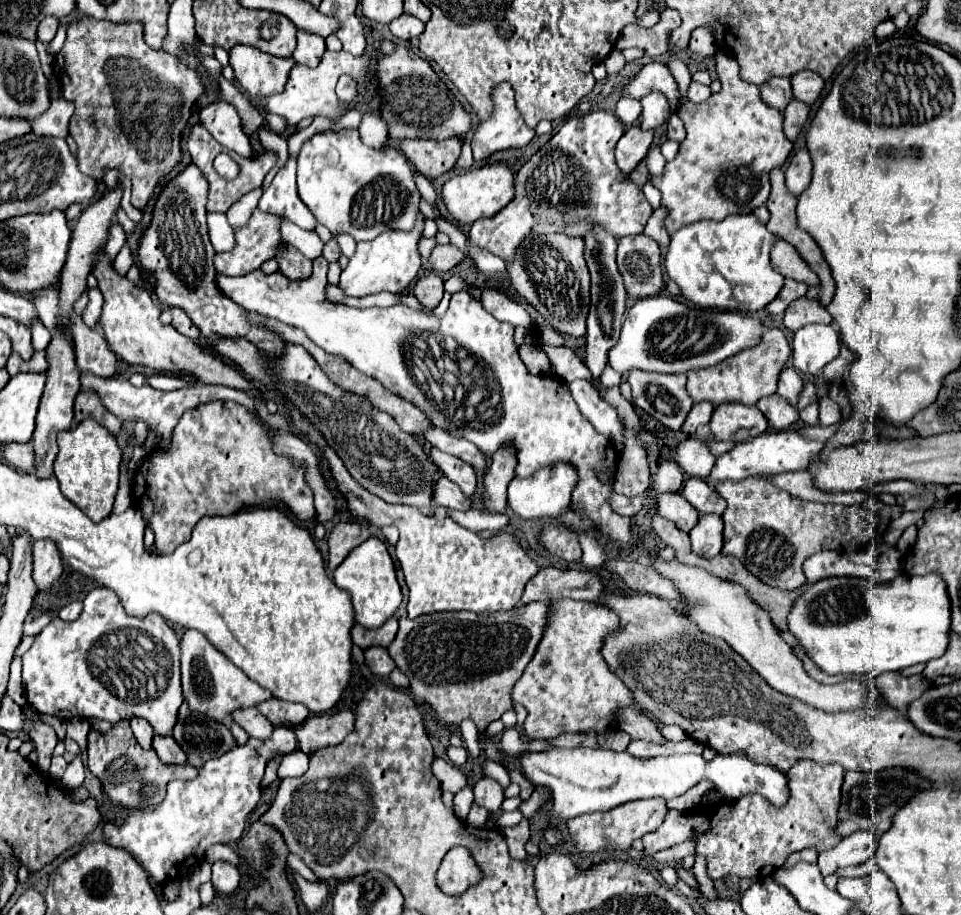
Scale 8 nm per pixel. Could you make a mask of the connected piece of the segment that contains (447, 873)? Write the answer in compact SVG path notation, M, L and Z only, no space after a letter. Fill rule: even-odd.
M454 847L446 853L436 873L436 882L449 895L460 895L482 879L482 869L466 847Z

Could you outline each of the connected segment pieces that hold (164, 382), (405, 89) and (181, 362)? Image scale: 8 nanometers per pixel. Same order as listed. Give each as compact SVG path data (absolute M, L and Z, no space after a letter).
M154 374L147 379L147 383L155 389L162 391L173 391L184 387L190 387L198 381L194 381L194 377L190 381L181 381L177 377L166 374Z
M400 43L392 55L384 55L378 61L376 71L382 93L382 119L390 127L390 137L394 137L396 141L414 137L440 141L448 137L460 137L470 131L470 113L448 91L446 83L440 81L438 73L434 73L430 63L412 49Z
M104 253L98 255L92 273L96 275L98 287L104 295L100 327L104 331L108 345L120 359L124 359L130 365L146 365L156 371L164 371L164 373L172 373L172 375L188 373L188 375L194 375L202 383L226 385L226 387L234 387L234 389L242 389L242 391L250 391L250 393L258 391L258 387L254 387L250 381L246 381L238 371L224 365L222 359L200 349L200 345L196 341L180 335L172 325L162 325L158 321L160 309L152 303L150 293L142 287L136 287L126 277L120 277L112 269L112 263L108 261L108 257Z

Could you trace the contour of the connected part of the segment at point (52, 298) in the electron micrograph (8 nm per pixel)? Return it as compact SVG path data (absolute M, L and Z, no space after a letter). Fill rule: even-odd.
M44 289L34 297L34 305L38 309L38 317L46 329L54 329L58 325L58 289Z

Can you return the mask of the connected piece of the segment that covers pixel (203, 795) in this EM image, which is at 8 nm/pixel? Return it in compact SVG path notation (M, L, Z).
M276 727L272 737L266 741L254 739L250 737L246 745L242 747L234 747L228 753L224 753L222 757L210 759L206 761L206 765L202 765L198 771L198 777L192 781L170 781L168 783L168 793L164 797L164 801L152 809L144 809L144 811L132 811L122 825L116 825L114 821L104 821L104 839L108 845L126 849L128 853L132 853L136 857L136 861L146 869L146 873L150 875L150 879L158 885L174 879L174 877L184 877L194 863L202 861L206 851L216 845L216 843L234 843L242 837L246 823L248 823L248 815L256 809L258 801L260 801L260 781L264 775L264 767L266 763L276 755L276 753L292 753L296 749L298 741L292 729L288 727Z

